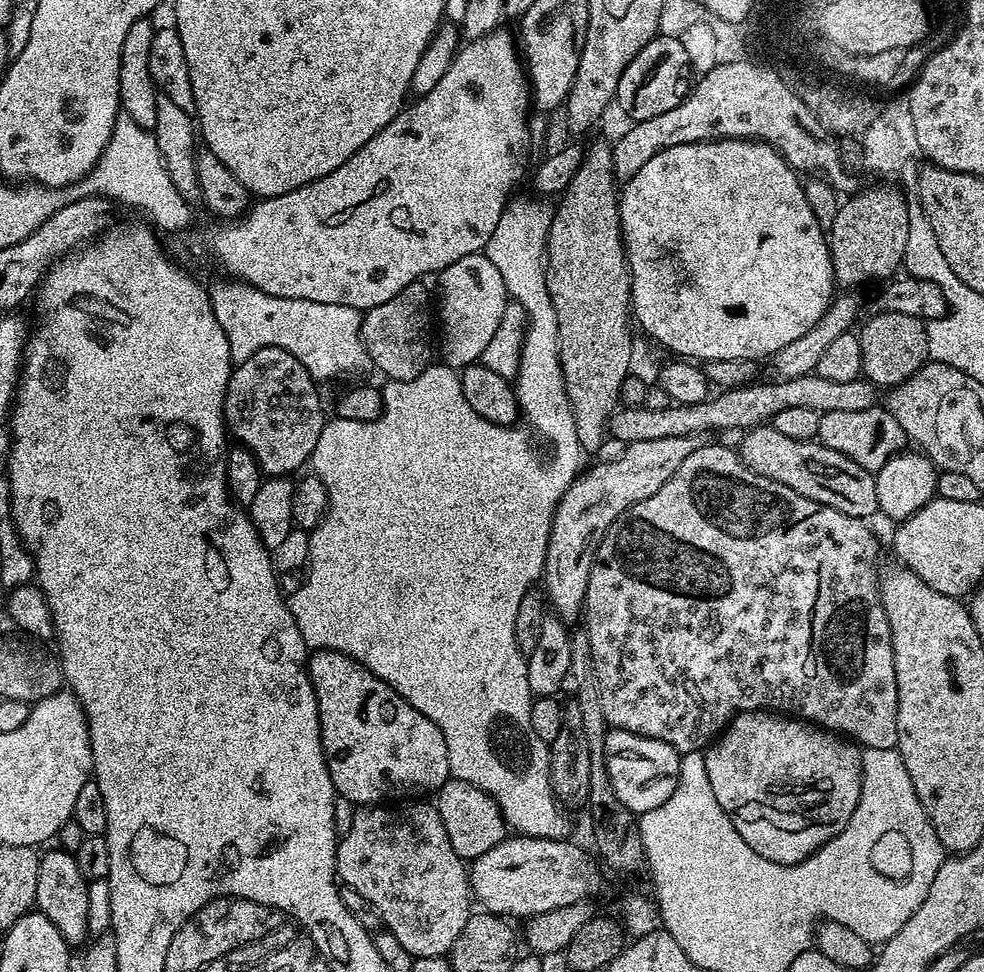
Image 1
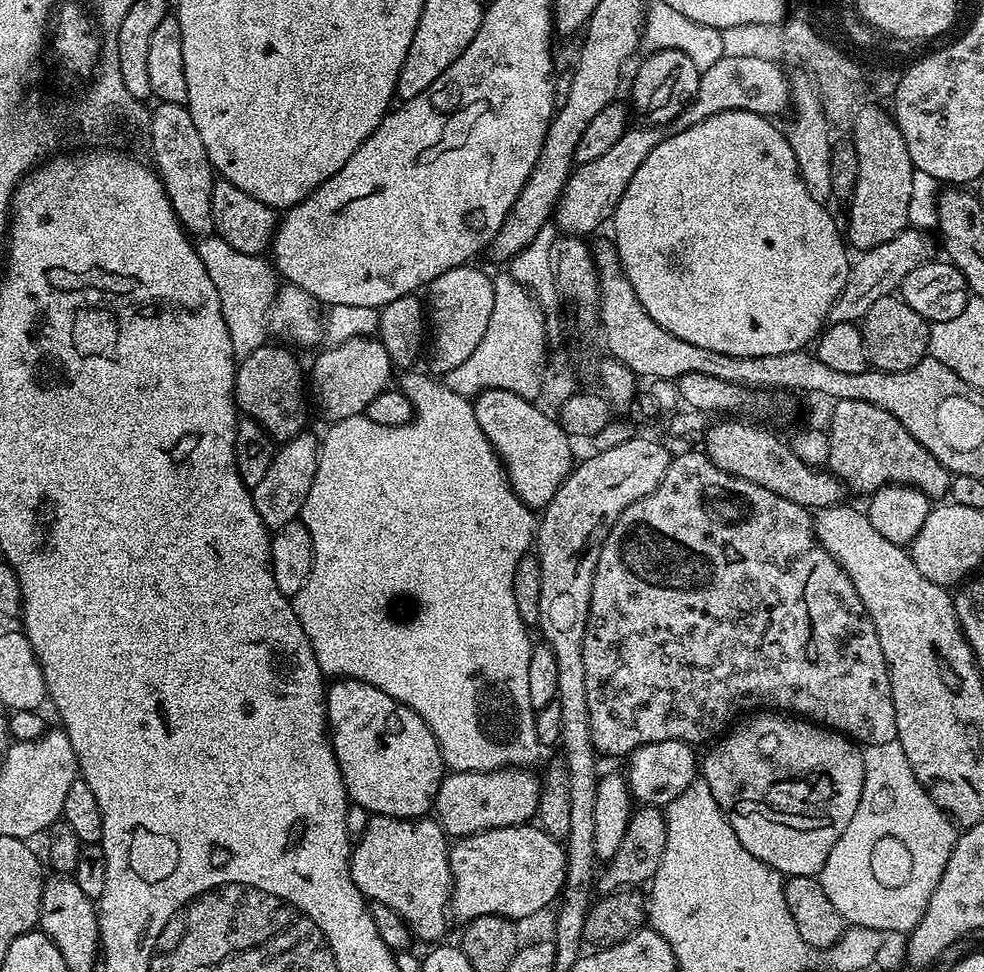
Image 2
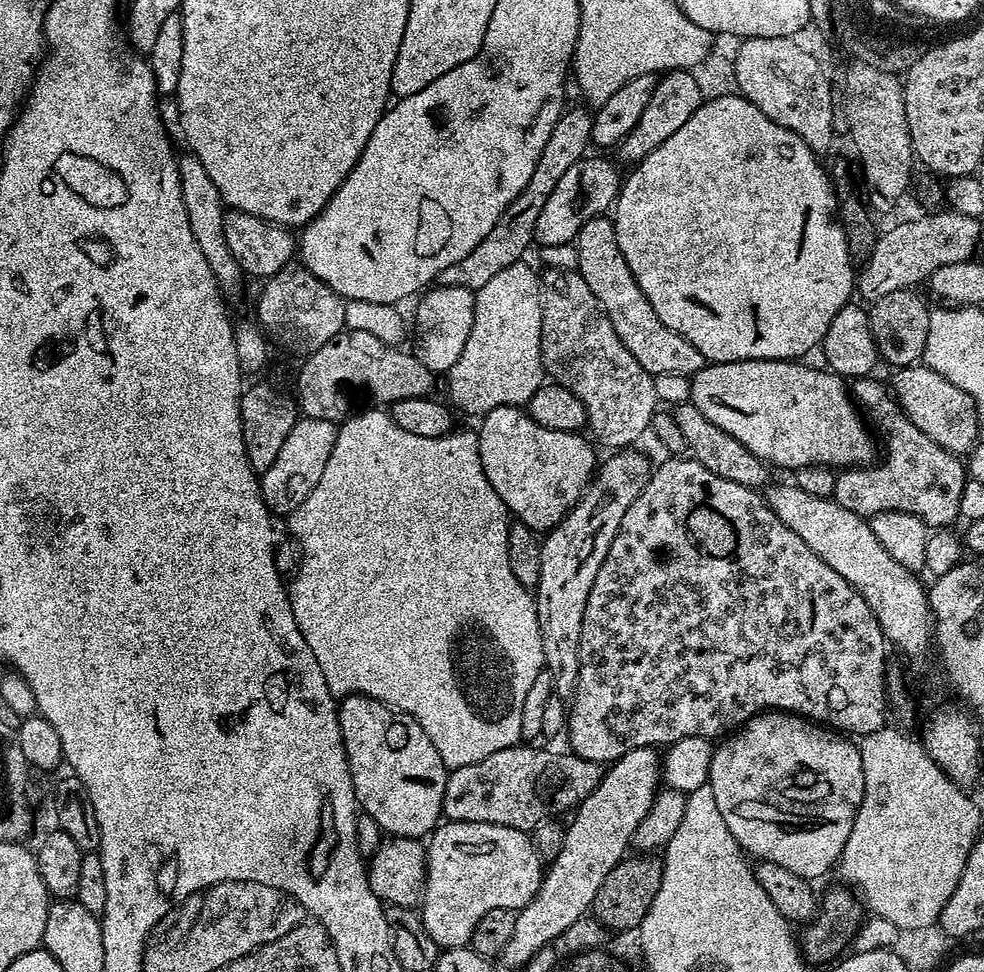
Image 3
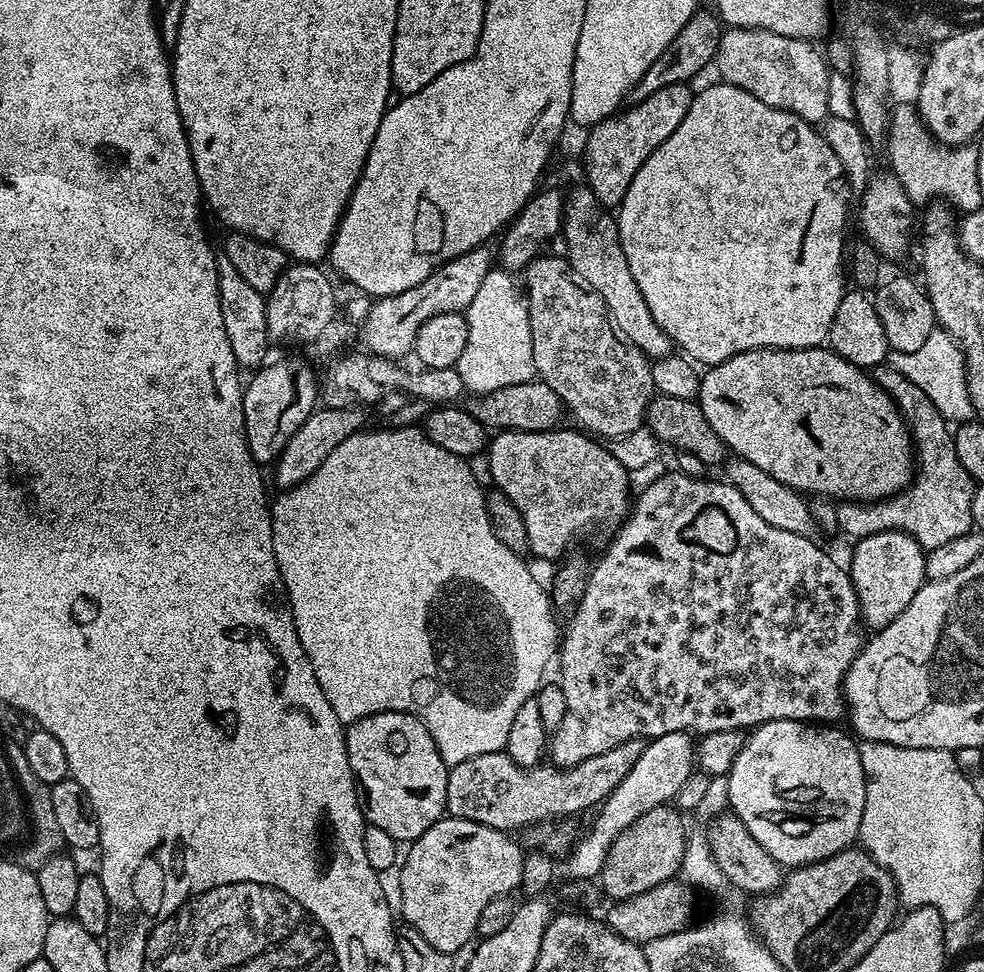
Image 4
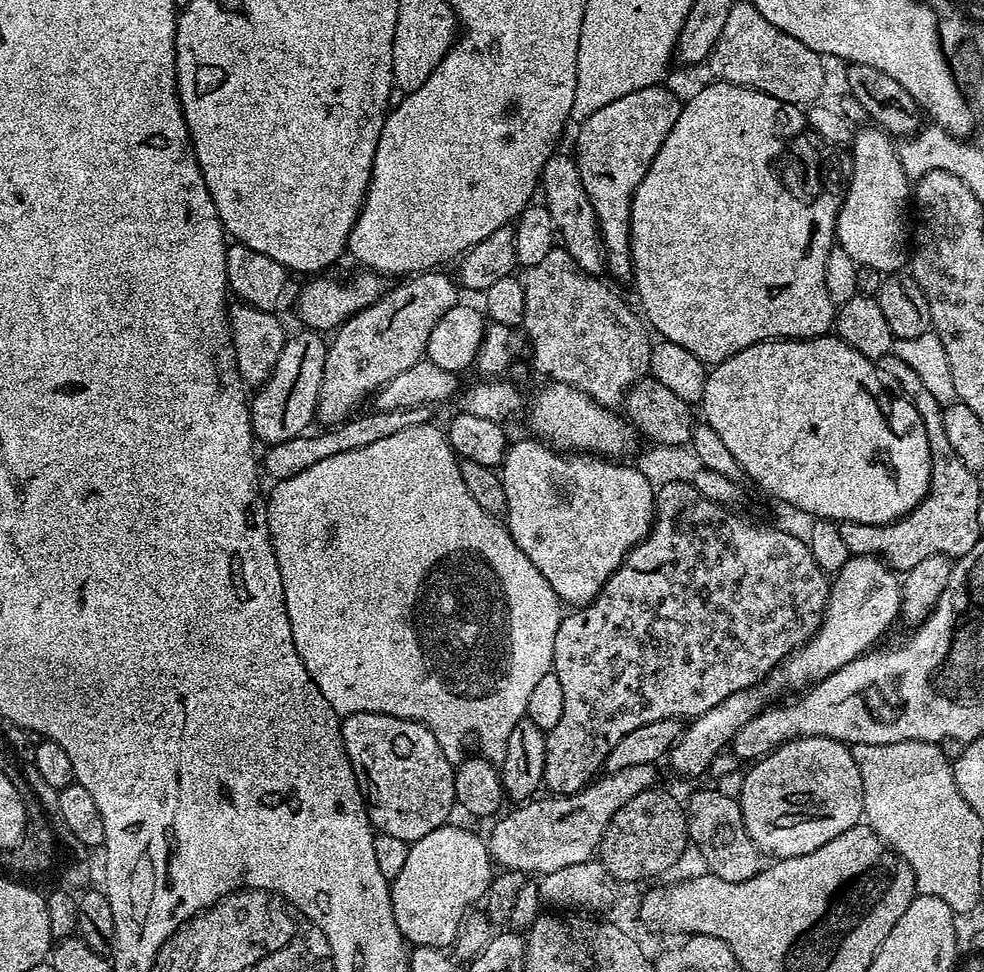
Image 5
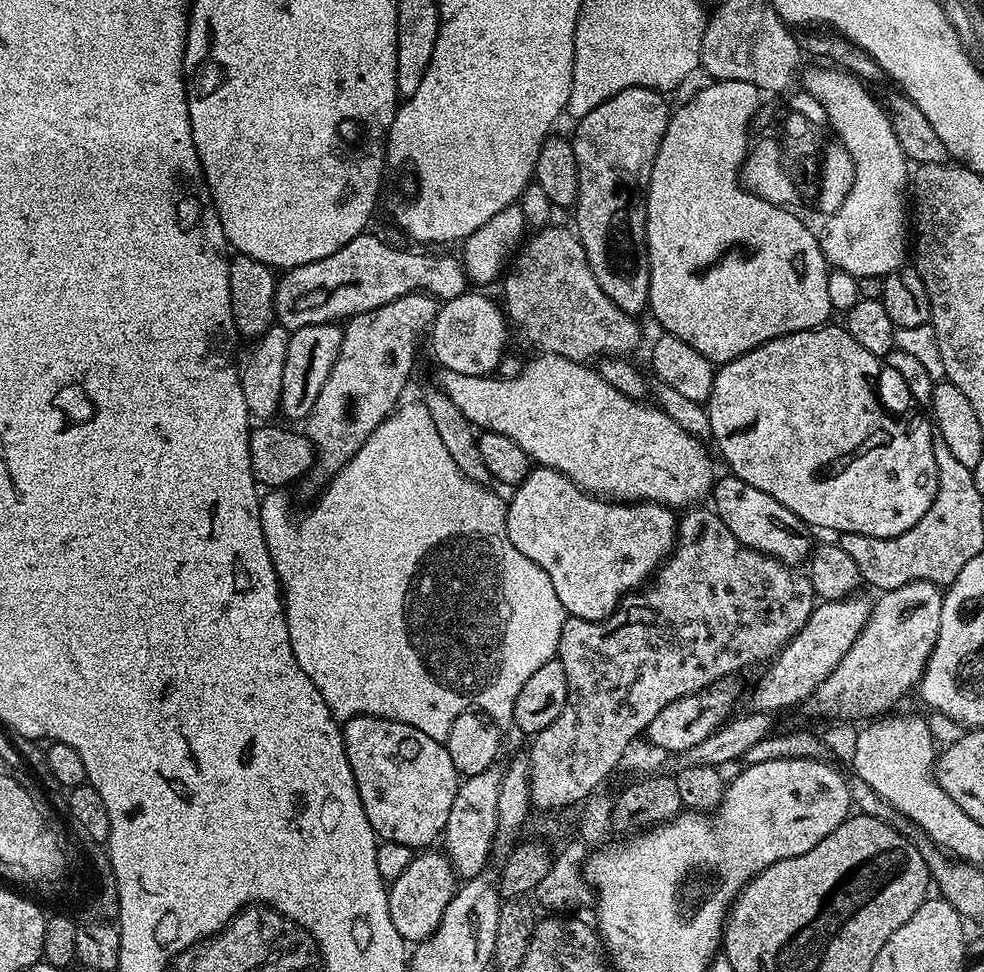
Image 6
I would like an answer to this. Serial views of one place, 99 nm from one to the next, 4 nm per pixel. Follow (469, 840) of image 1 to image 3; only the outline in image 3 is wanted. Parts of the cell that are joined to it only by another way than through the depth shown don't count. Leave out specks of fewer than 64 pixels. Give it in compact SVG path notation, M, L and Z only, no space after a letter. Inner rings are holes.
M517 746L498 750L498 754L490 754L470 766L451 769L444 791L443 815L448 820L490 822L531 833L532 829L537 828L543 820L559 817L561 815L559 812L579 806L604 777L605 769L601 765L584 760L581 756L573 756L571 751L551 752L548 748L532 747L536 746Z

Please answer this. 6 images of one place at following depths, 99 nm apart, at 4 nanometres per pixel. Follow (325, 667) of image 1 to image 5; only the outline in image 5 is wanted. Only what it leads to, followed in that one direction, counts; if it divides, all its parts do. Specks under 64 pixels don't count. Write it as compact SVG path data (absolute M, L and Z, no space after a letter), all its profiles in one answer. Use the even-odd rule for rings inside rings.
M359 712L341 719L340 733L364 796L368 821L376 832L411 842L449 823L448 815L456 804L454 764L442 754L442 746L438 746L426 725L386 714Z

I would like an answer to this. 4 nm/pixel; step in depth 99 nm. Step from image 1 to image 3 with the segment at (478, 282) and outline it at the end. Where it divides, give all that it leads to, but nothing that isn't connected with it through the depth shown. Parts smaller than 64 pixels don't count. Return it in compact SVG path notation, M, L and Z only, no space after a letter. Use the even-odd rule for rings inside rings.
M460 284L432 286L415 301L416 348L414 355L427 370L435 374L447 374L454 362L462 356L466 340L474 324L476 293Z

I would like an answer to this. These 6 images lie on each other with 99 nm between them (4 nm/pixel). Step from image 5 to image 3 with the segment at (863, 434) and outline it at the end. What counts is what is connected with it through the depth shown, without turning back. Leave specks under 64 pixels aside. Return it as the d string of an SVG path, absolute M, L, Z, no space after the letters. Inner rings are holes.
M739 360L725 364L705 363L704 368L690 378L690 403L702 410L718 430L726 430L726 434L738 438L750 454L769 466L777 464L789 470L843 470L867 465L872 456L873 433L864 429L865 417L845 377L804 363L808 362Z

